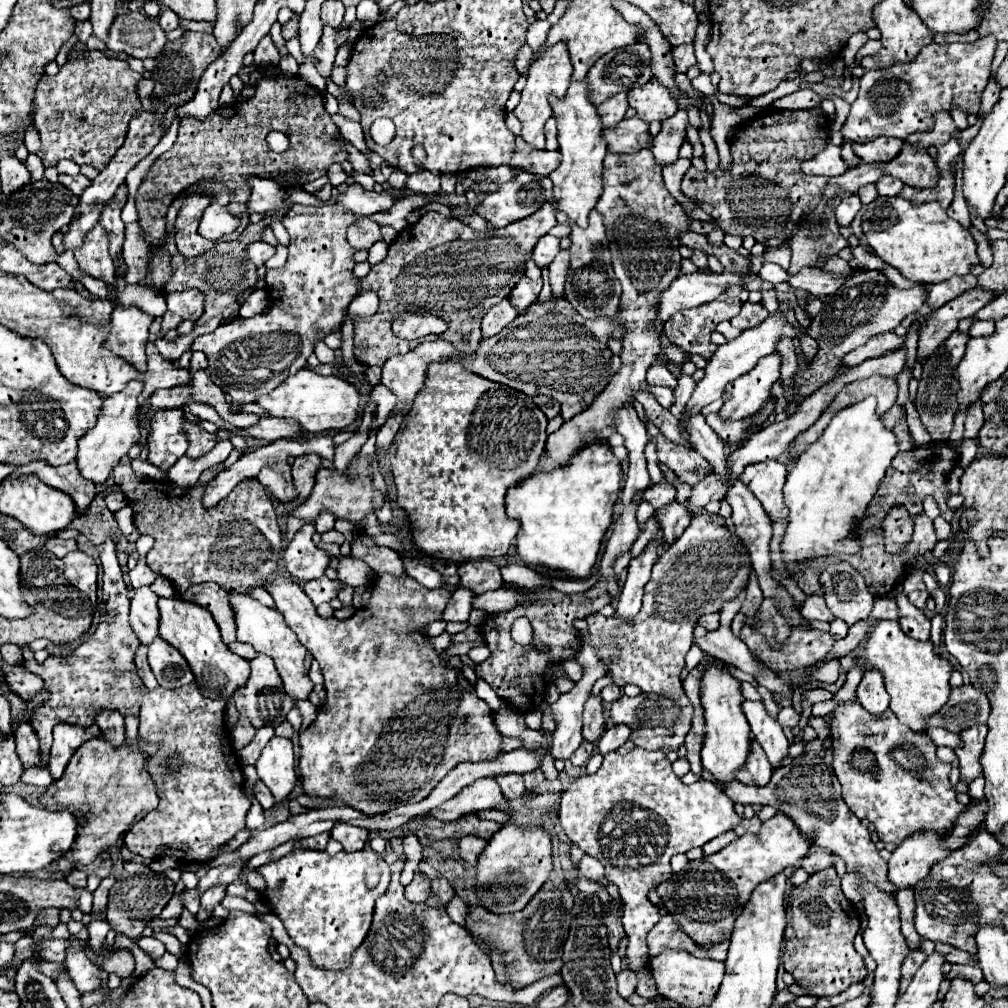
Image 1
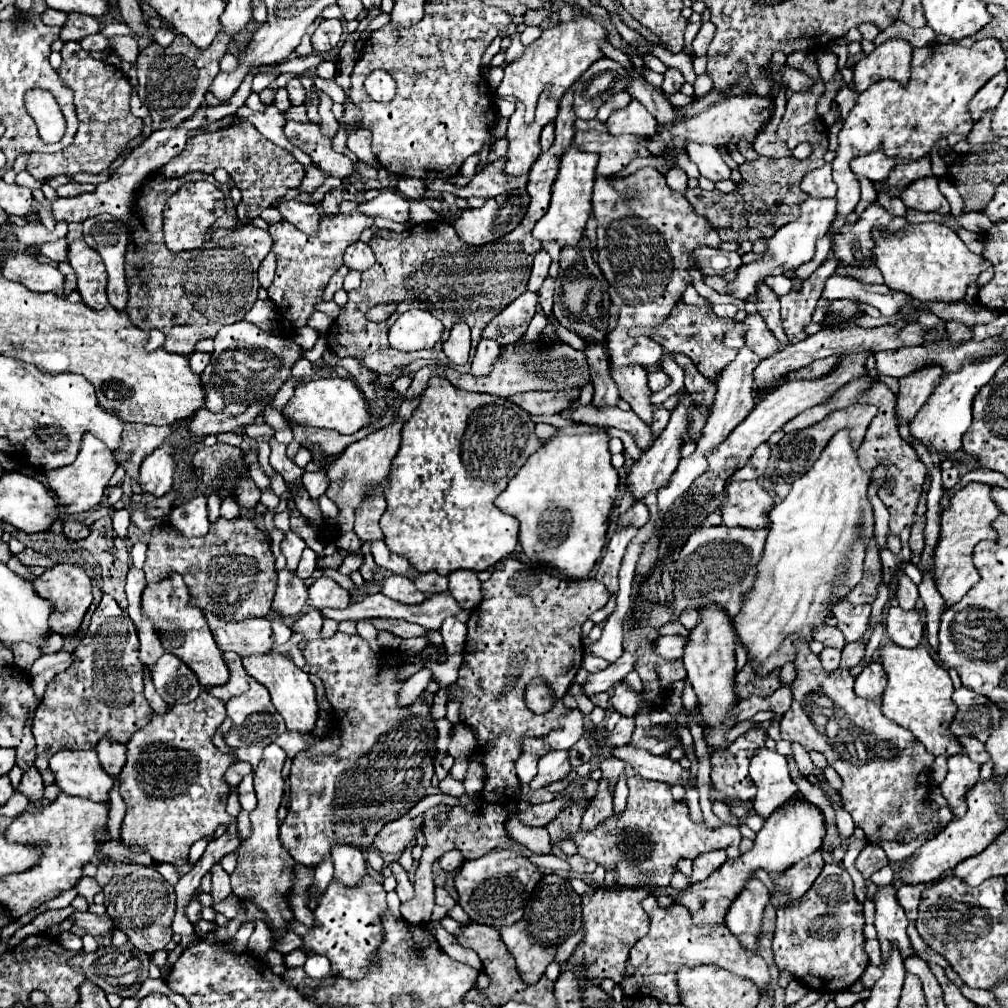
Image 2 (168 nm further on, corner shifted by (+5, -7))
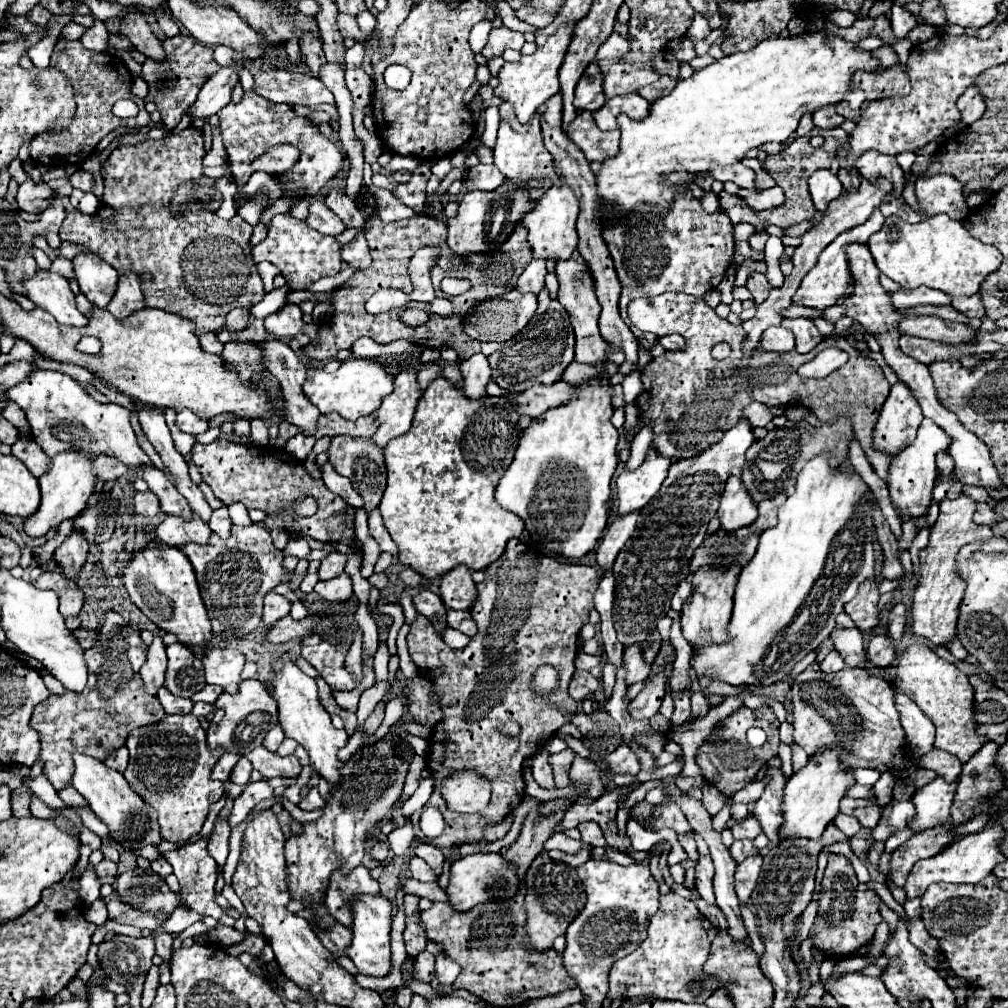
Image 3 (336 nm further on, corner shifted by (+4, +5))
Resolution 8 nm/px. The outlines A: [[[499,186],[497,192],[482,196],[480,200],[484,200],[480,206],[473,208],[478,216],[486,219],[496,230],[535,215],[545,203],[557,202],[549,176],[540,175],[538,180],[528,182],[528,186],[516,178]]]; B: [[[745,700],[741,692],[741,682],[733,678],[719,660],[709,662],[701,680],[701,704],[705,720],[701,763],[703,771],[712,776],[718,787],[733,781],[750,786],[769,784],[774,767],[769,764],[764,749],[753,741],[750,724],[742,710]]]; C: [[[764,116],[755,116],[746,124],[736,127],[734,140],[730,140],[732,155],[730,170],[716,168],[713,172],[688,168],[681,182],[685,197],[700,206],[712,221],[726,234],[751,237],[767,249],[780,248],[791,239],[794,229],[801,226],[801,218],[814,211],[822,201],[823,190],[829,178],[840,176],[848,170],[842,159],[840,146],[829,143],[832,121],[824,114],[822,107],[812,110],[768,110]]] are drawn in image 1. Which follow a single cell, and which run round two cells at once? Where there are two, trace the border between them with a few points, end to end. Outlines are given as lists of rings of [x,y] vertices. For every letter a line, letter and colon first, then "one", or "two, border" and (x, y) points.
A: one
B: two, border (752, 740), (745, 762), (735, 772), (736, 779)
C: two, border (828, 142), (800, 164), (805, 173), (823, 175), (828, 179)

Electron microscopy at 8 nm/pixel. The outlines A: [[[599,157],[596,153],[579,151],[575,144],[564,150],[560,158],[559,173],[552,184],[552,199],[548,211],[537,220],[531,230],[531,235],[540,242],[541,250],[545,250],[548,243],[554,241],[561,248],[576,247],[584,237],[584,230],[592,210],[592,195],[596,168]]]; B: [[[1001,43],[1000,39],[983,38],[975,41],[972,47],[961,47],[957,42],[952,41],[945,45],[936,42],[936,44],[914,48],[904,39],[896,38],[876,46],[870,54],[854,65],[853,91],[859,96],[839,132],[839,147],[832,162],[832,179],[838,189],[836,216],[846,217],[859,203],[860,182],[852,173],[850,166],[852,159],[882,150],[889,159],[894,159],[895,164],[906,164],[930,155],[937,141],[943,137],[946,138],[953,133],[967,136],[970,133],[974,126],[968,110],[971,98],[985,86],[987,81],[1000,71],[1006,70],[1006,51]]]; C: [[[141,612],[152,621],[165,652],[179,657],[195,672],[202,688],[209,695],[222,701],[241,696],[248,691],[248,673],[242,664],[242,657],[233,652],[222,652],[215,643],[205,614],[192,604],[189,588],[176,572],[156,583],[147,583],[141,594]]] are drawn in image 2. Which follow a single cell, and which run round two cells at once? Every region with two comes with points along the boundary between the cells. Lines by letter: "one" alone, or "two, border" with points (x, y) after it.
A: one
B: two, border (914, 48), (911, 51), (907, 84), (903, 86), (890, 78), (880, 79), (859, 94)
C: two, border (222, 652), (222, 659), (226, 664), (229, 676), (220, 686), (209, 687), (206, 690)

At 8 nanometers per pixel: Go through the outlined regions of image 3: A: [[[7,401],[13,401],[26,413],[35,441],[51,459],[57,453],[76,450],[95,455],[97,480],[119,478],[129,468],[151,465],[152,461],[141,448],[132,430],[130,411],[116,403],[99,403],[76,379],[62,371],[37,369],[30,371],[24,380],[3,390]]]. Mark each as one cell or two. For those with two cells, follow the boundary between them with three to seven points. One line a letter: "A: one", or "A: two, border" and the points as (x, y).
A: two, border (95, 456), (101, 453), (114, 455), (128, 468)

